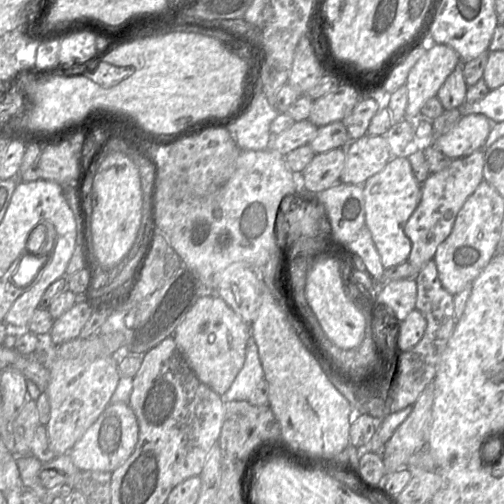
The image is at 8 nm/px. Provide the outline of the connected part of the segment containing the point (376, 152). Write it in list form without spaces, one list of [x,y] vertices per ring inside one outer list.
[[[367,134],[350,140],[339,181],[344,184],[364,184],[369,177],[380,172],[390,159],[390,148],[383,135]]]

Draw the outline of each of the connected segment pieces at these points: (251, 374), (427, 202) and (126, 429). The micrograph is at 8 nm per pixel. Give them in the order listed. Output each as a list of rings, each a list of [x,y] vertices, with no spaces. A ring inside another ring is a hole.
[[[251,336],[247,342],[244,365],[231,387],[222,395],[226,401],[248,401],[257,384],[264,379],[263,367],[259,358],[257,344]]]
[[[476,150],[468,156],[452,159],[451,163],[436,173],[431,173],[421,184],[420,201],[405,224],[404,233],[411,241],[408,262],[419,272],[434,258],[437,247],[451,233],[458,212],[473,194],[483,178],[484,152]]]
[[[110,403],[96,422],[75,443],[69,455],[80,471],[112,473],[131,456],[136,447],[138,435],[137,418],[129,403]]]

